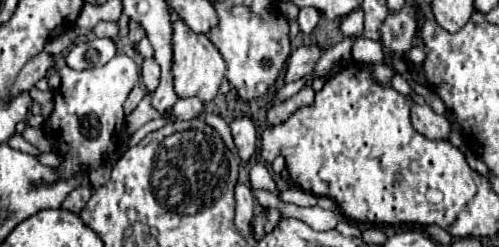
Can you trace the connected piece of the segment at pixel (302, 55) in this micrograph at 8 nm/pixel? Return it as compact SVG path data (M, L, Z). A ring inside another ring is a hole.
M301 46L301 48L293 50L289 56L289 62L287 62L285 82L293 82L293 80L301 80L301 78L309 76L321 56L323 56L323 50L319 46Z

